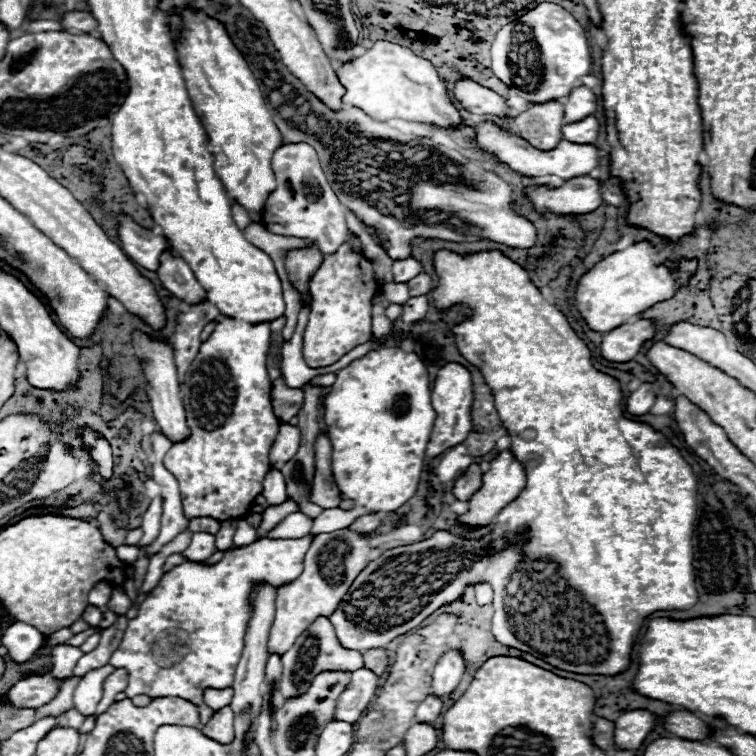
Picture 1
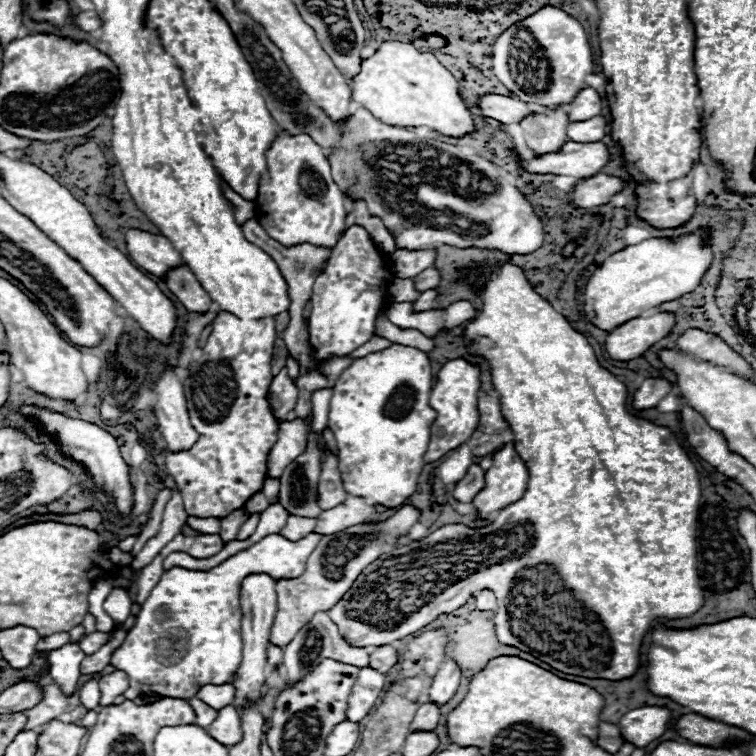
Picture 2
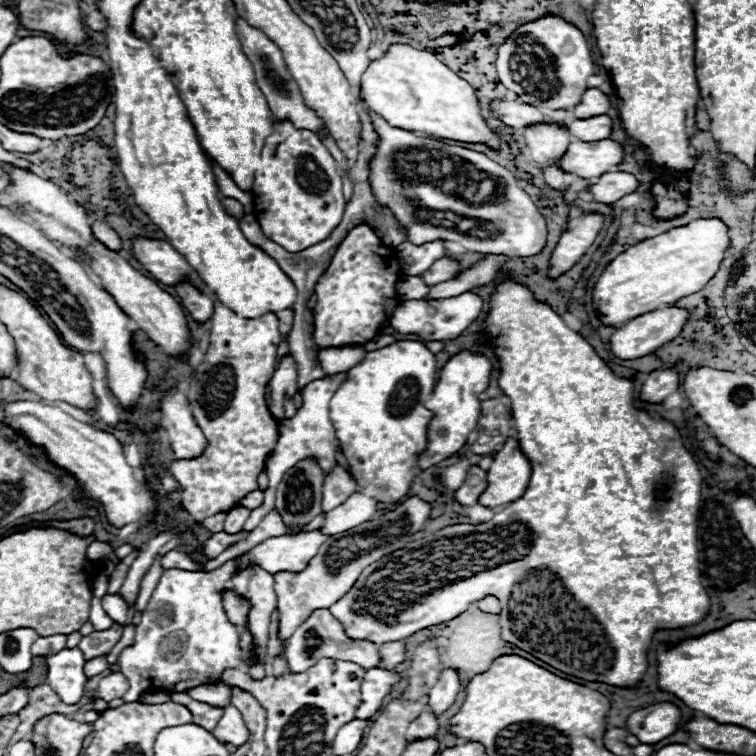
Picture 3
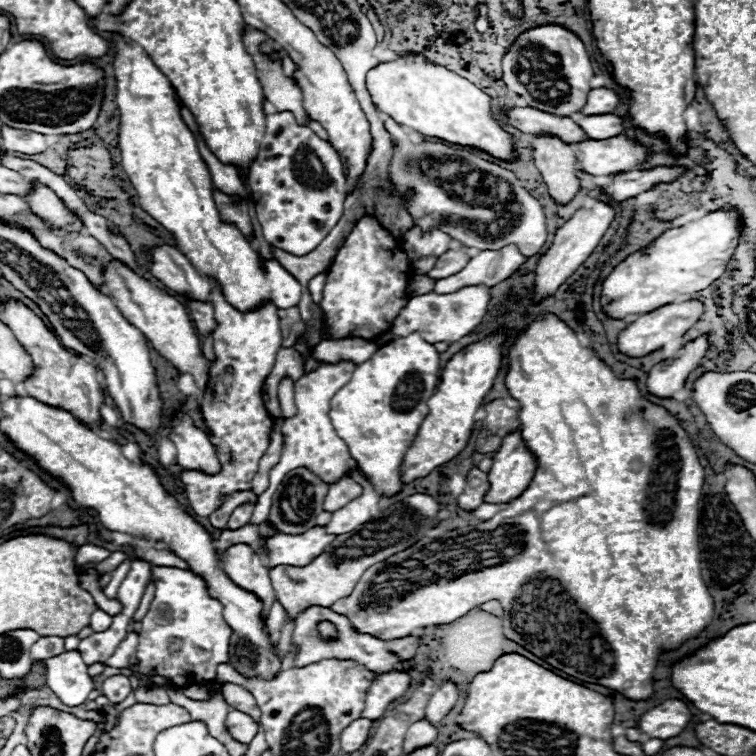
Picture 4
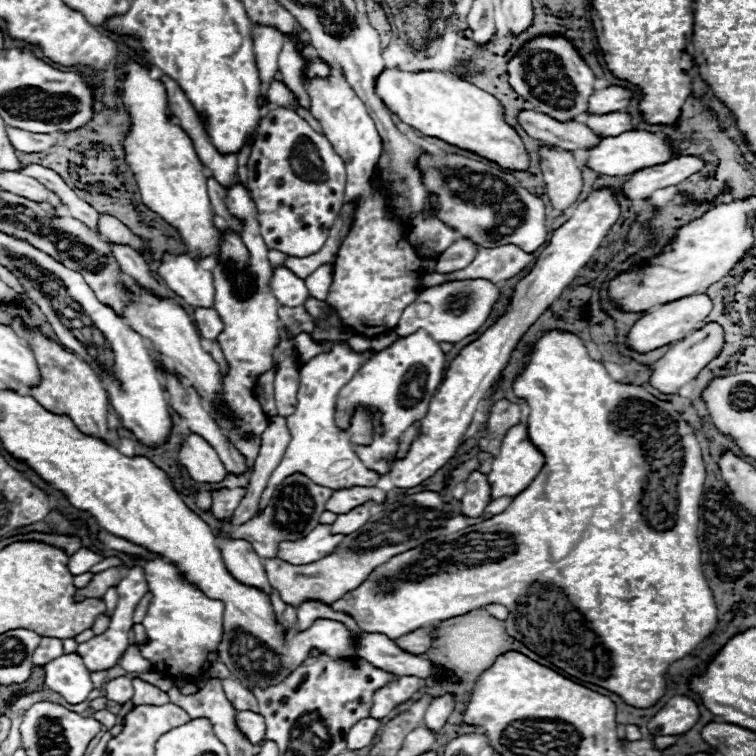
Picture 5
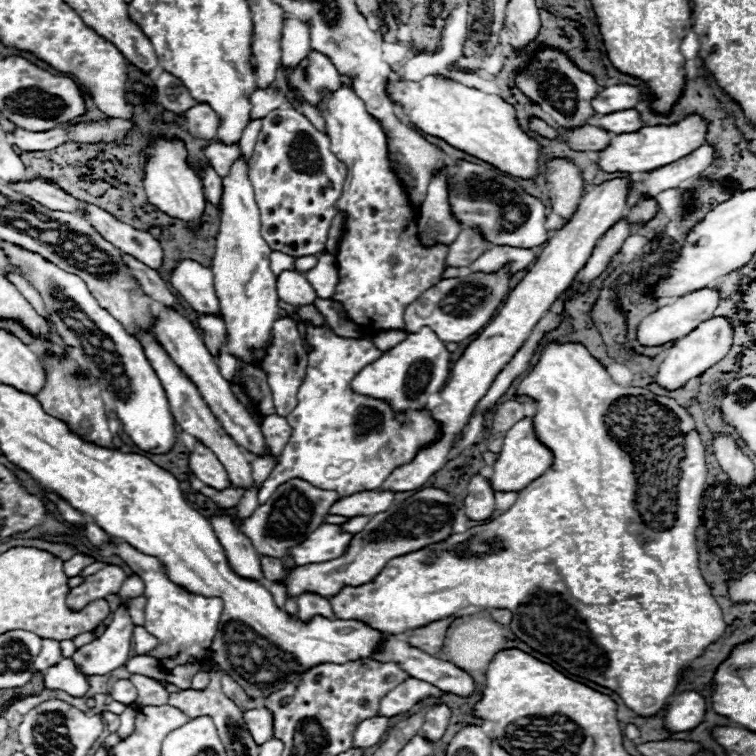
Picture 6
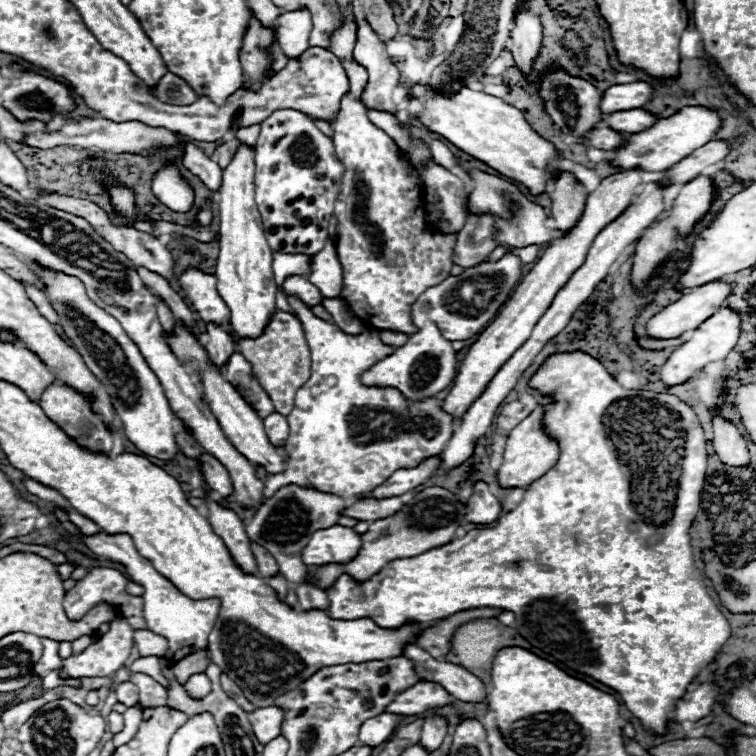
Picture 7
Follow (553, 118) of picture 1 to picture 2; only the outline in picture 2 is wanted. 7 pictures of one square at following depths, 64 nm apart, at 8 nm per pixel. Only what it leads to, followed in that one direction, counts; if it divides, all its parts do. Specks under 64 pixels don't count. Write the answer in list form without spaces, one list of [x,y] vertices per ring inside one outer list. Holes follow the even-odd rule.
[[[562,106],[552,108],[552,114],[536,114],[528,116],[520,122],[524,130],[524,138],[528,142],[528,148],[540,156],[562,150],[562,144],[568,142],[566,128],[568,128],[568,116]]]

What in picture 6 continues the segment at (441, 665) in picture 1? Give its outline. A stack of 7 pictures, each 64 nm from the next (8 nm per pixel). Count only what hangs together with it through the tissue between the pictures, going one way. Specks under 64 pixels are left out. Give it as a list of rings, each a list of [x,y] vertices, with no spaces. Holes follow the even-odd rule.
[[[434,706],[426,712],[426,722],[422,724],[422,734],[430,740],[430,742],[438,742],[448,726],[450,720],[450,710],[448,706]]]

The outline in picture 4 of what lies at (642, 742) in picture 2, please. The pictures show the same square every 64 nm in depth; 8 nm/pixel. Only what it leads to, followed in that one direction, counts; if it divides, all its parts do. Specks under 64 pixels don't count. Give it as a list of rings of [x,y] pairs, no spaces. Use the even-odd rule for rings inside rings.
[[[670,698],[656,706],[654,710],[646,712],[640,720],[638,726],[642,734],[648,738],[672,738],[678,736],[692,720],[692,712],[684,700]]]

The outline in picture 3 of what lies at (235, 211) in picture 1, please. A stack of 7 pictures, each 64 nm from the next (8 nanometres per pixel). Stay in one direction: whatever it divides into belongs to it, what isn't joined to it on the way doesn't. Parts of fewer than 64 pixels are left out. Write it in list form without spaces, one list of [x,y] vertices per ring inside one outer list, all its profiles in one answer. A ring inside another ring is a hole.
[[[212,160],[212,164],[214,164],[214,176],[218,176],[218,190],[220,190],[220,194],[226,196],[226,198],[234,198],[234,200],[242,202],[244,208],[246,208],[246,212],[250,214],[252,208],[254,208],[254,206],[252,206],[252,194],[240,190],[240,188],[236,186],[236,182],[232,180],[232,176],[230,176],[224,168],[220,168],[214,160]]]

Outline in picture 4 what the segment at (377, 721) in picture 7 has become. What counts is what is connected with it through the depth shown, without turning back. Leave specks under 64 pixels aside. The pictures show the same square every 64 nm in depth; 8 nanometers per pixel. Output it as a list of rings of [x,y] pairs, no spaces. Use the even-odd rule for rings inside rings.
[[[358,718],[350,726],[346,726],[340,734],[342,752],[350,754],[350,752],[362,748],[366,744],[366,740],[370,738],[370,730],[372,730],[372,720],[368,720],[368,718]]]

